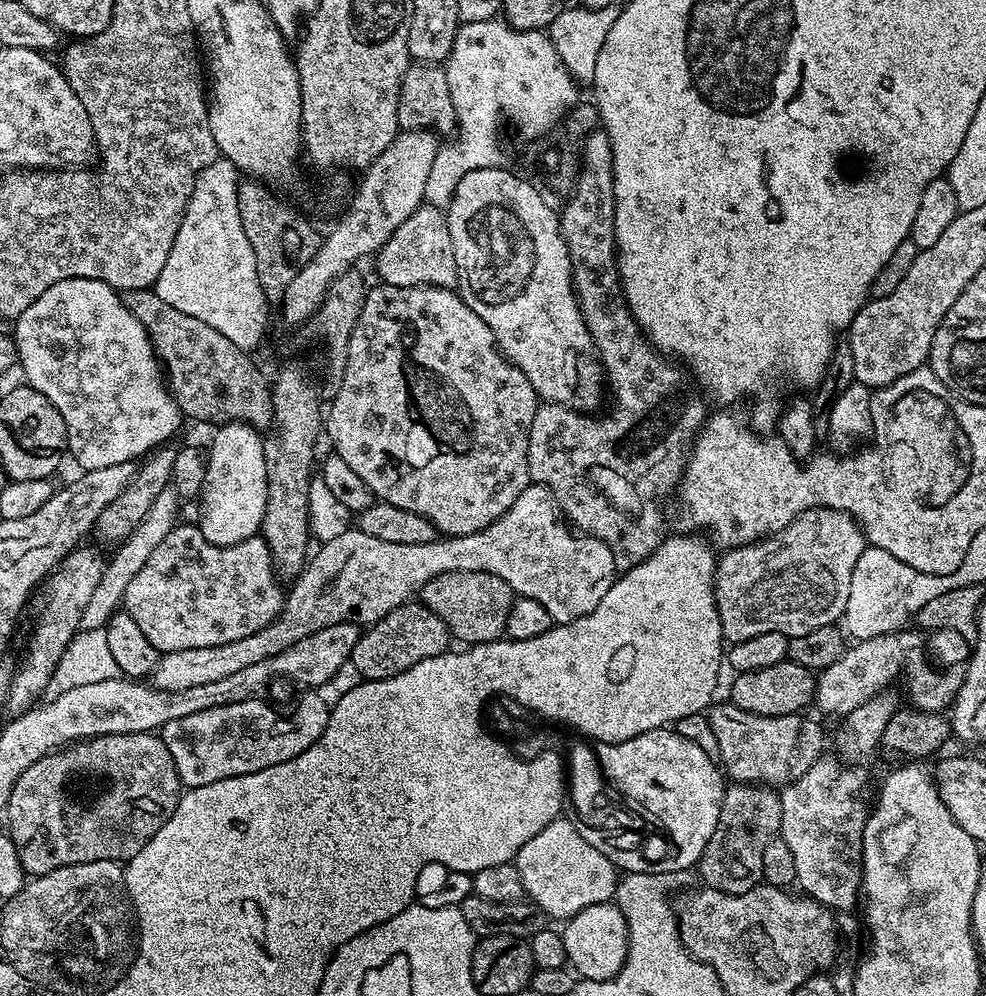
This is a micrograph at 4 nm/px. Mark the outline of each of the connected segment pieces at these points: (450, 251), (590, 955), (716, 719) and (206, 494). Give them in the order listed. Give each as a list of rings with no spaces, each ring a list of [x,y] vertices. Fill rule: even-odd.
[[[421,206],[410,214],[375,254],[374,261],[379,279],[390,286],[457,287],[454,242],[450,242],[445,213],[438,208]]]
[[[615,903],[586,906],[565,921],[561,936],[569,967],[580,980],[609,980],[622,970],[628,953],[628,923]]]
[[[716,702],[707,709],[706,715],[710,730],[714,730],[714,738],[718,741],[719,763],[723,771],[742,784],[793,784],[826,752],[824,728],[808,714],[763,716],[742,710],[731,702]]]
[[[239,422],[219,425],[215,431],[212,436],[212,449],[207,449],[206,452],[204,484],[198,493],[198,500],[201,500],[198,527],[206,539],[225,548],[234,546],[234,542],[242,542],[260,532],[260,523],[266,514],[265,437],[249,424]]]

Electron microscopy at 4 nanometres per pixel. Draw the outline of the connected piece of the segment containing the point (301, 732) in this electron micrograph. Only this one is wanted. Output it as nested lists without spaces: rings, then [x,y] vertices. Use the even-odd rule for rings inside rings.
[[[316,690],[305,691],[295,704],[296,709],[289,716],[279,716],[272,709],[275,707],[271,703],[262,700],[214,706],[210,710],[202,710],[186,718],[174,718],[166,722],[166,726],[159,729],[158,735],[166,742],[166,750],[170,750],[170,758],[174,758],[178,778],[185,789],[210,786],[210,782],[222,782],[222,778],[238,778],[242,774],[254,774],[258,770],[266,770],[266,766],[278,766],[278,762],[290,762],[290,758],[298,758],[302,750],[314,746],[322,730],[326,730],[330,708],[326,702],[322,702]]]

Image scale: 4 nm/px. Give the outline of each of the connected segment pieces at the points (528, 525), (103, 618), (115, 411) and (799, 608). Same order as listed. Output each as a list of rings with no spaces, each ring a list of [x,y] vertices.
[[[529,483],[528,488],[522,490],[522,494],[518,494],[518,502],[514,502],[514,506],[506,510],[506,514],[502,514],[490,526],[474,534],[444,536],[418,546],[398,546],[398,542],[382,542],[382,538],[373,538],[371,534],[353,526],[346,534],[338,534],[338,538],[325,540],[319,547],[305,563],[299,576],[291,581],[292,589],[287,589],[284,608],[274,618],[274,622],[270,622],[270,626],[258,630],[258,634],[249,634],[247,638],[238,638],[238,642],[226,642],[223,646],[197,646],[194,650],[163,653],[150,675],[152,687],[173,692],[186,690],[189,686],[206,686],[206,682],[218,682],[237,670],[254,666],[254,662],[266,662],[266,658],[282,654],[286,646],[294,646],[294,642],[302,642],[302,638],[318,630],[326,630],[326,626],[374,625],[386,618],[390,610],[400,604],[409,603],[420,589],[424,588],[426,582],[447,572],[494,574],[502,578],[502,582],[509,584],[517,597],[534,598],[534,602],[538,602],[538,606],[542,606],[542,610],[550,614],[553,625],[569,624],[578,618],[589,616],[598,606],[598,602],[602,602],[606,590],[610,590],[618,575],[614,554],[610,554],[610,546],[606,546],[606,542],[598,538],[573,531],[562,519],[550,489],[533,483]]]
[[[175,487],[164,488],[162,494],[154,498],[154,506],[150,506],[150,510],[142,517],[142,522],[138,522],[132,533],[113,551],[116,553],[112,557],[110,555],[107,557],[102,578],[94,589],[93,596],[86,602],[86,610],[82,610],[81,629],[94,630],[104,627],[108,619],[123,605],[126,586],[130,586],[134,574],[138,574],[138,570],[146,566],[150,554],[154,554],[156,547],[162,543],[162,538],[166,538],[166,534],[170,534],[170,530],[176,527],[178,523],[176,515],[180,512],[180,503],[182,497]]]
[[[66,278],[61,284],[56,284],[42,298],[30,302],[26,310],[14,322],[14,339],[19,356],[19,367],[24,367],[24,376],[27,387],[38,390],[51,404],[58,414],[66,422],[66,434],[68,435],[68,452],[76,459],[77,464],[83,471],[101,469],[105,466],[120,465],[122,462],[136,462],[148,455],[149,452],[165,445],[180,426],[182,413],[171,392],[168,391],[163,367],[156,359],[156,352],[152,349],[152,340],[148,337],[148,331],[130,314],[130,310],[124,304],[121,293],[111,288],[106,282],[94,278]]]
[[[811,508],[773,536],[765,536],[741,548],[727,549],[717,559],[716,579],[712,582],[725,641],[737,644],[758,634],[775,632],[791,638],[810,634],[810,630],[818,630],[818,626],[836,624],[846,610],[854,564],[865,547],[864,531],[851,514],[833,508]]]

